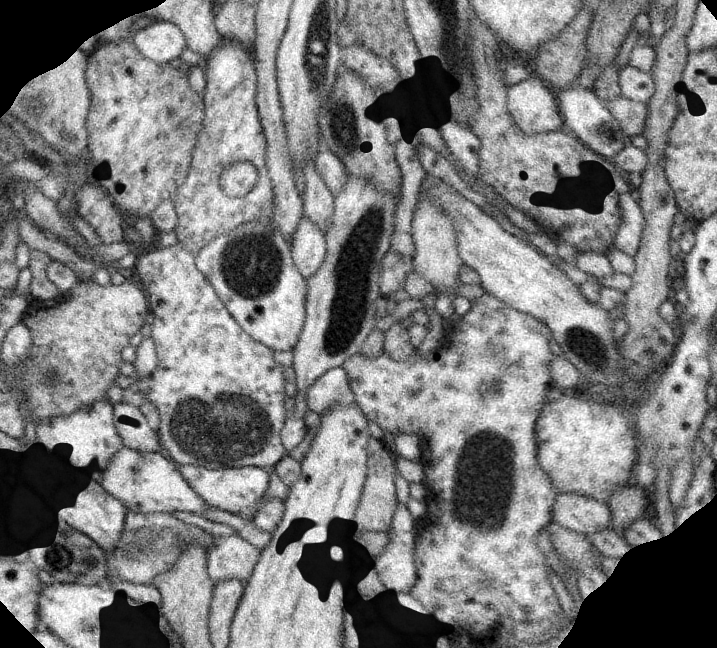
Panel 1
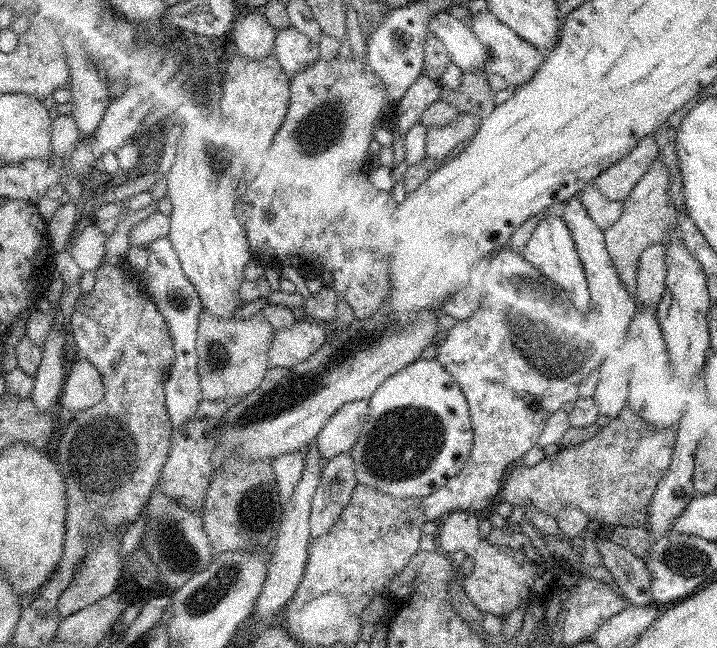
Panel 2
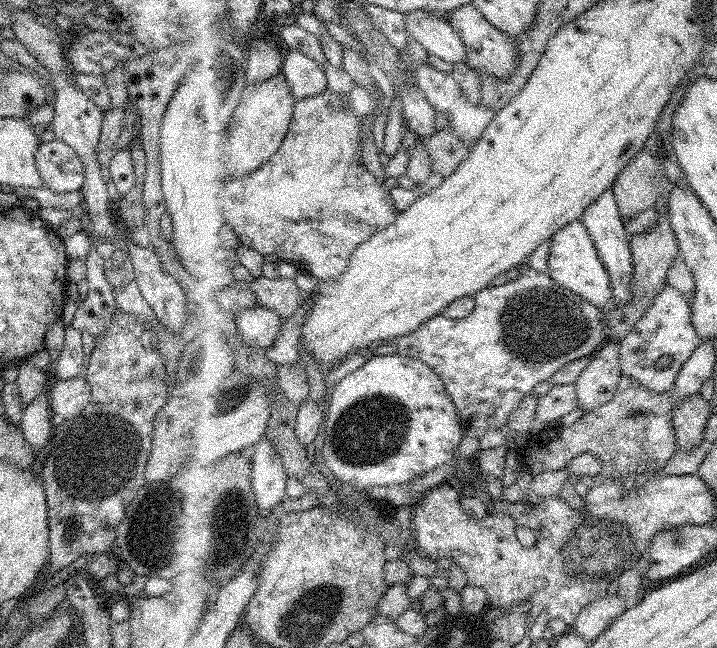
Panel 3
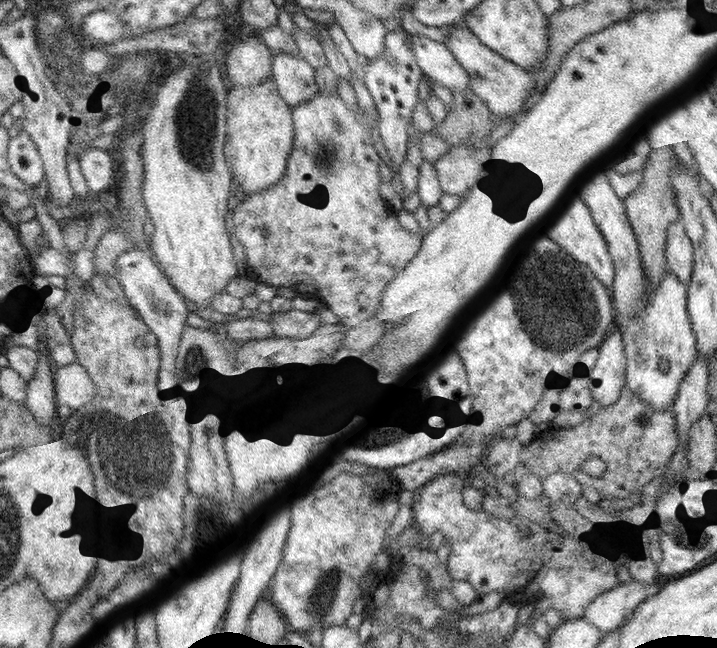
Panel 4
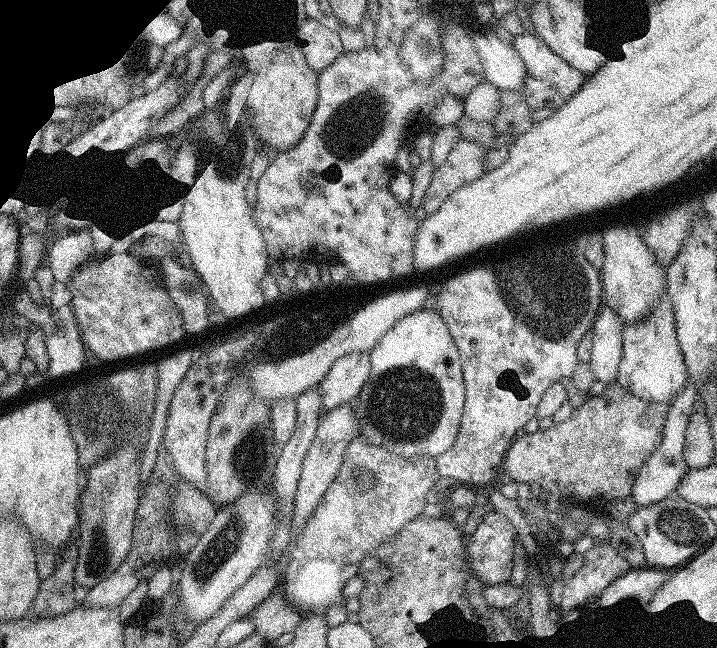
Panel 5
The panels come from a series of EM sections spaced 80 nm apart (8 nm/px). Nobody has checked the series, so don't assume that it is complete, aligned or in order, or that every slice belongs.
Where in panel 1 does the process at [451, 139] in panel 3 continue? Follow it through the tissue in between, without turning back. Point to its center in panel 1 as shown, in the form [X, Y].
[377, 501]

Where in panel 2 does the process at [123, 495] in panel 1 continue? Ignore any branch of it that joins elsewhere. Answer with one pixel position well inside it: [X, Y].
[612, 310]

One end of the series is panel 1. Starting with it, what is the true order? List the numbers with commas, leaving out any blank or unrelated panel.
1, 5, 2, 4, 3

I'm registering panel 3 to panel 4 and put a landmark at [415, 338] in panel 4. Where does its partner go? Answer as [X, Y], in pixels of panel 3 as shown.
[357, 312]

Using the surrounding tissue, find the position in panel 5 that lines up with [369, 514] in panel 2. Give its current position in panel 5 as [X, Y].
[363, 479]

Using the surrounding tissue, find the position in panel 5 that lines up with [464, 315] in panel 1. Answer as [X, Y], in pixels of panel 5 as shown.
[296, 259]

